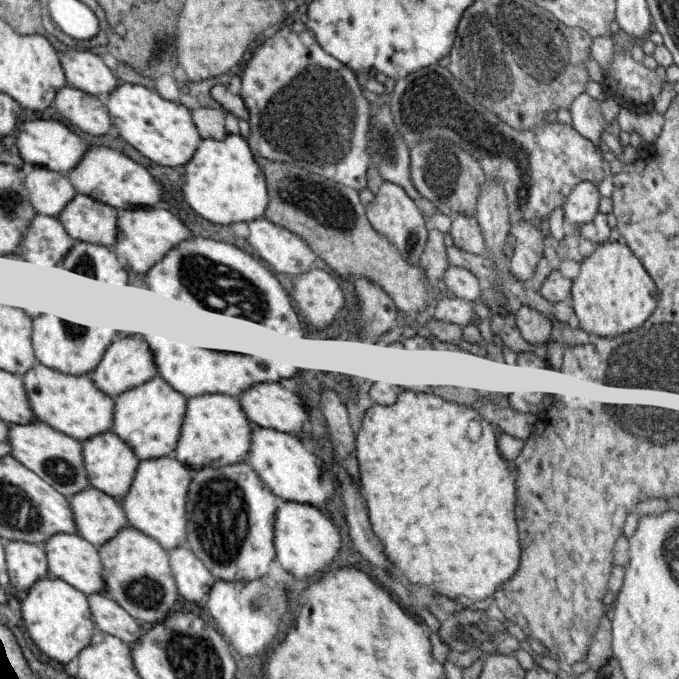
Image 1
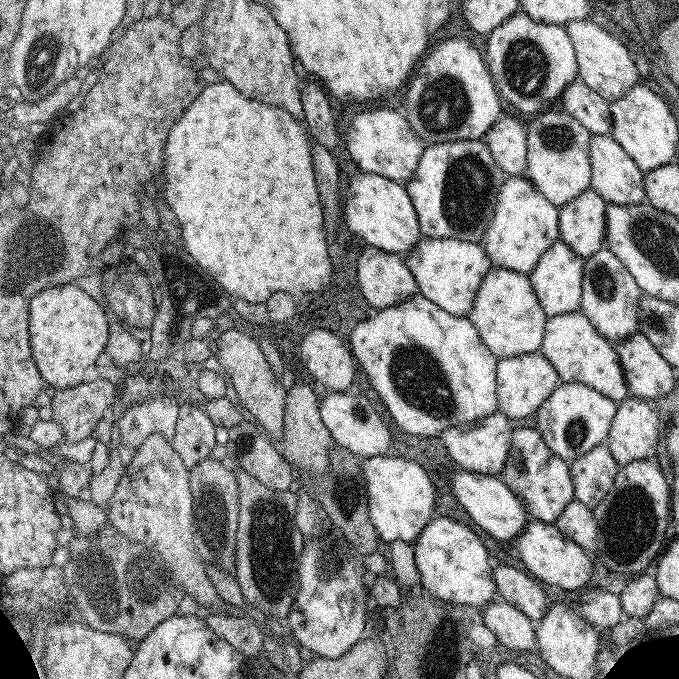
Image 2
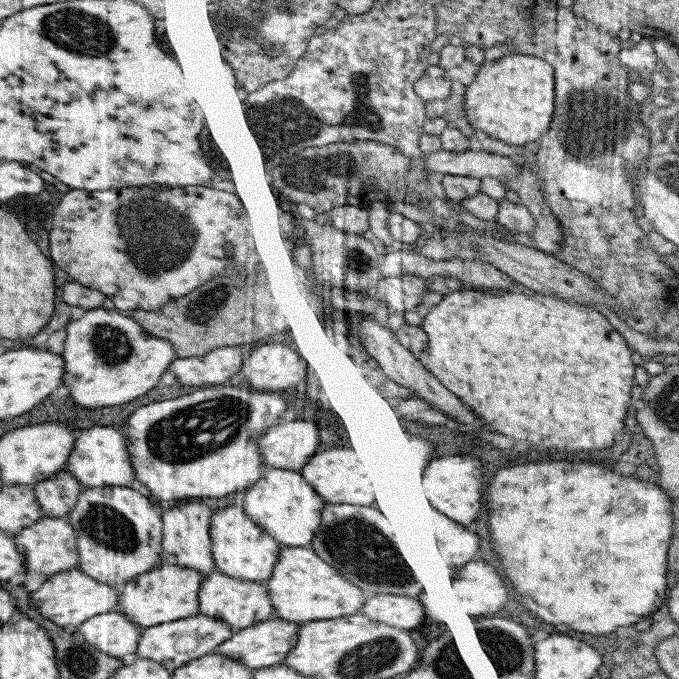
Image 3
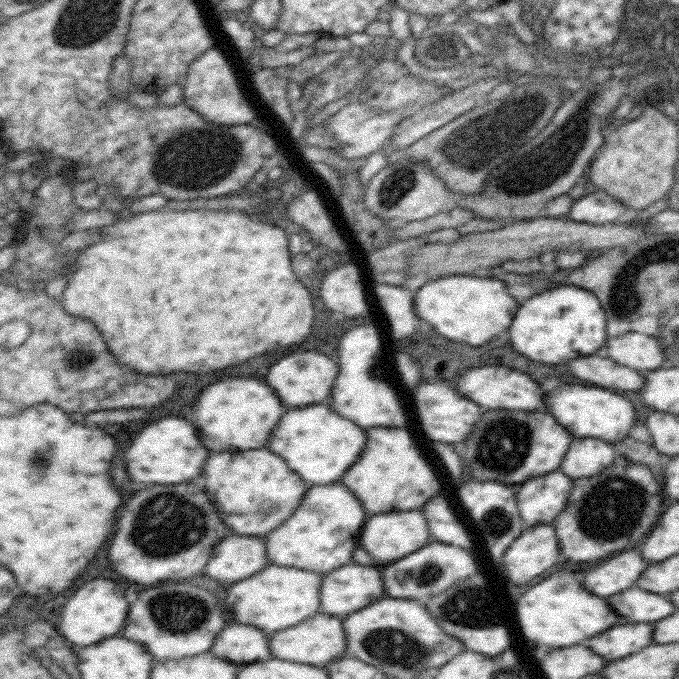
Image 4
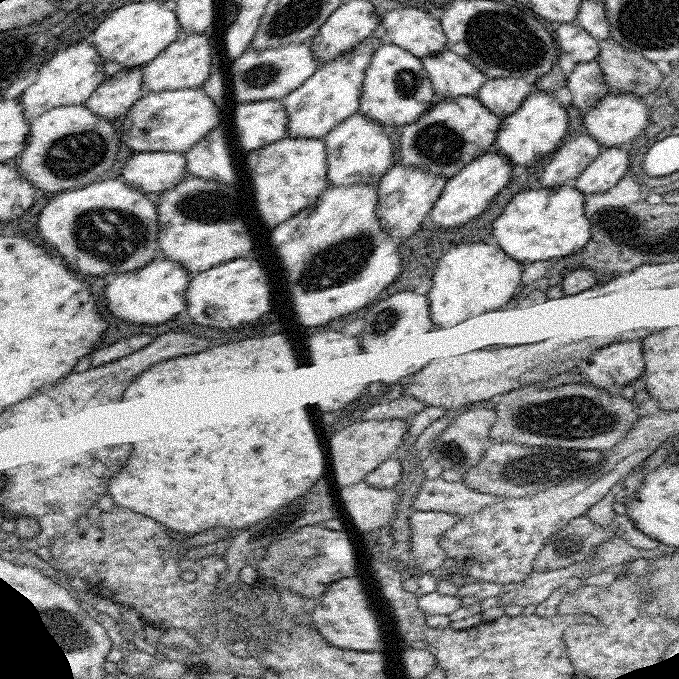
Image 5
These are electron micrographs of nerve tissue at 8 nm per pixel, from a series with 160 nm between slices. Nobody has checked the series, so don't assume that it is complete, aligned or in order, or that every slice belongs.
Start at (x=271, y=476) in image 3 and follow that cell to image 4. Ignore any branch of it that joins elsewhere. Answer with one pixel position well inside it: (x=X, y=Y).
(x=326, y=447)

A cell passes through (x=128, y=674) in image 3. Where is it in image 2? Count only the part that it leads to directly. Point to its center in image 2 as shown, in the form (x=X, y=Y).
(x=678, y=335)

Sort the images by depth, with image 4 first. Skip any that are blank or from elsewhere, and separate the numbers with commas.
4, 5, 2, 1, 3

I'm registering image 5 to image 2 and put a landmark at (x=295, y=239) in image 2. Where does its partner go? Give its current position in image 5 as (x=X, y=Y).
(x=262, y=362)

